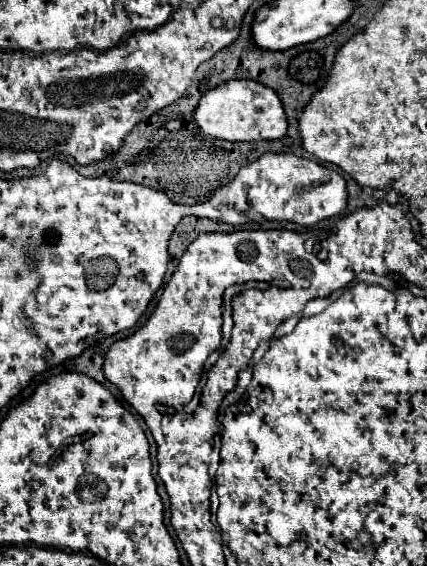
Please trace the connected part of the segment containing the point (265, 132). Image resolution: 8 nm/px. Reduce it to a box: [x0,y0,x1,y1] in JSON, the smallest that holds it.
[192,81,288,141]

